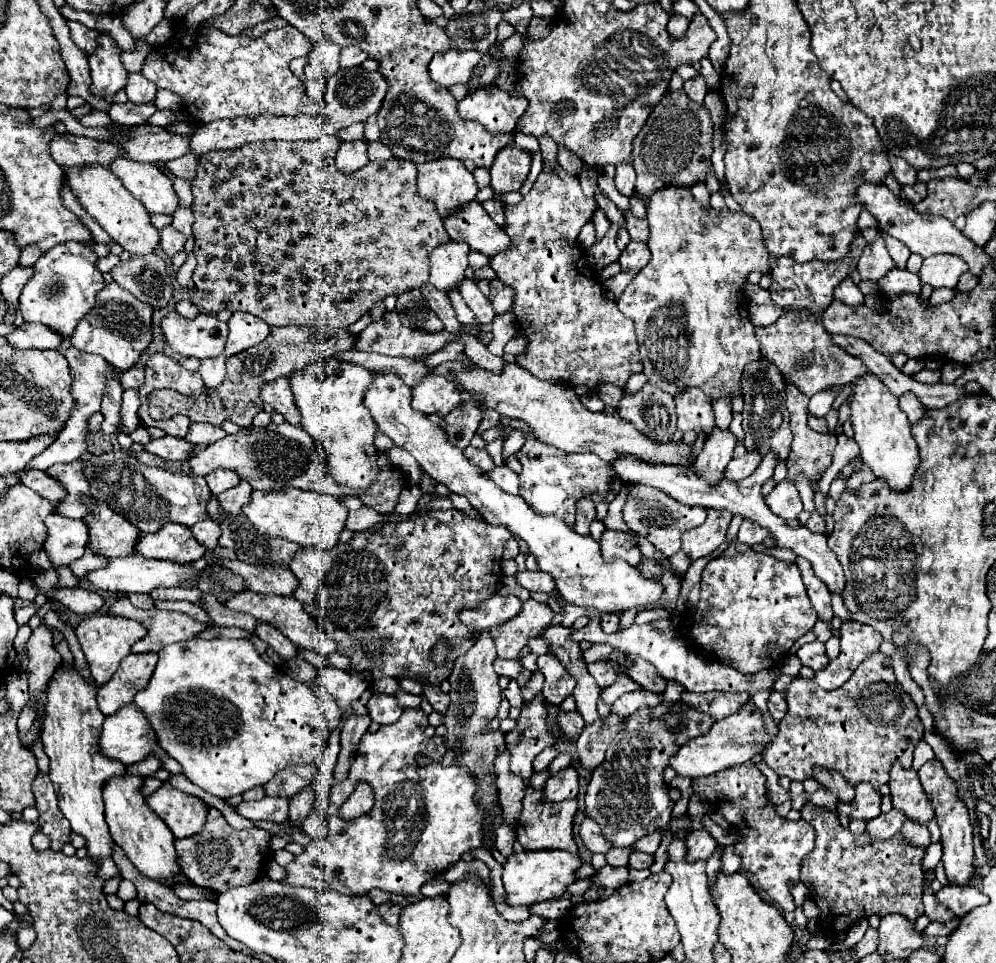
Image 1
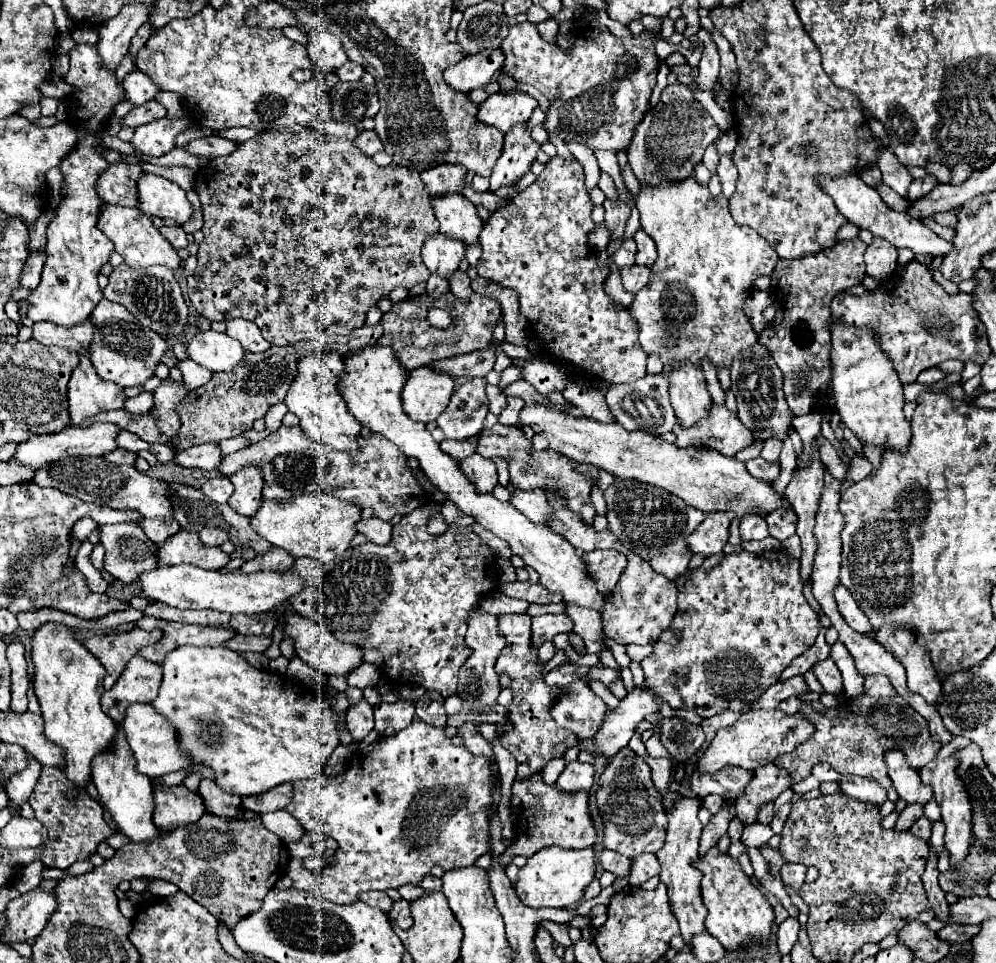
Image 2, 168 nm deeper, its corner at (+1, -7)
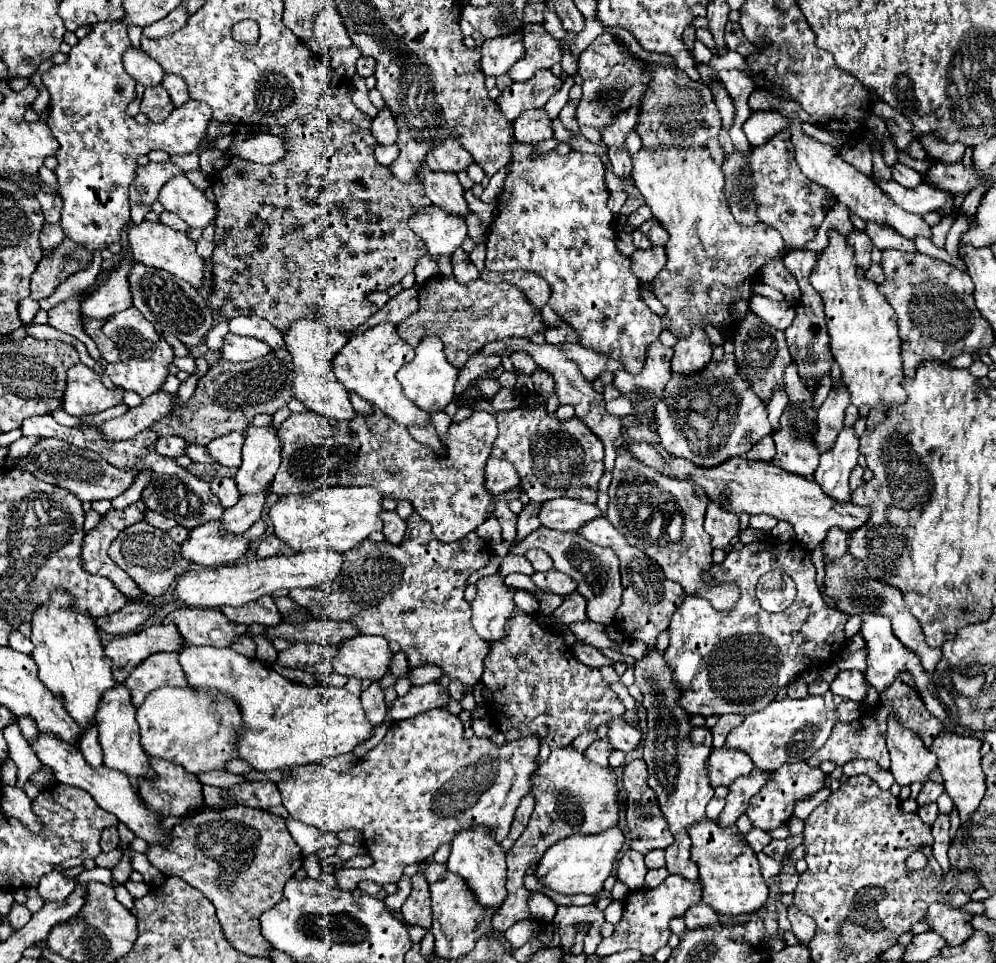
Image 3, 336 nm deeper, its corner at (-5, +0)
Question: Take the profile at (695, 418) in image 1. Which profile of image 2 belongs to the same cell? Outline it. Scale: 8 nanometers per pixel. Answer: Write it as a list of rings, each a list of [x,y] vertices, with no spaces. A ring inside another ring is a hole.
[[[685,363],[671,373],[669,395],[683,429],[693,427],[707,415],[707,409],[711,409],[711,395],[707,391],[703,371],[691,363]]]

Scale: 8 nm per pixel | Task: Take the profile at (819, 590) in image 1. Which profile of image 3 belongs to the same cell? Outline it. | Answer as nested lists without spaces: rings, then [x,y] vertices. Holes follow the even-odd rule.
[[[839,382],[827,396],[827,400],[821,404],[817,414],[817,434],[815,444],[819,452],[825,452],[835,444],[837,434],[843,428],[845,420],[845,408],[849,406],[849,392],[845,392],[845,386]]]

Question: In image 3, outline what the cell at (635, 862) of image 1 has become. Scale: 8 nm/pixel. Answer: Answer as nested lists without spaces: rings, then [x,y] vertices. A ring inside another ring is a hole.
[[[653,850],[645,854],[645,864],[649,868],[665,868],[665,852],[663,850]]]

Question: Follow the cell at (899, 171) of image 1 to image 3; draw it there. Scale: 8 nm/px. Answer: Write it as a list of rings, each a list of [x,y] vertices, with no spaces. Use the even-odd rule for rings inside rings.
[[[897,162],[891,170],[893,170],[893,180],[899,182],[901,186],[905,186],[905,188],[915,188],[917,184],[923,182],[923,176],[919,172],[915,172],[913,168],[909,168],[901,162]]]

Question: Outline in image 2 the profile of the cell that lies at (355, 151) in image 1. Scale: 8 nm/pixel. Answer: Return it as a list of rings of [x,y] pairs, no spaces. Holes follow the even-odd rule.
[[[361,131],[353,143],[355,143],[355,147],[359,147],[359,151],[363,151],[363,155],[367,155],[367,157],[373,157],[377,151],[383,149],[383,145],[381,145],[379,137],[375,135],[375,131]]]

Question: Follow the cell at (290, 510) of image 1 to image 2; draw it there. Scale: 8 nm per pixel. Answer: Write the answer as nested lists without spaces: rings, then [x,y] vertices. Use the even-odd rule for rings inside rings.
[[[307,493],[289,501],[261,501],[259,511],[251,517],[251,527],[293,557],[313,557],[321,563],[329,563],[349,547],[351,537],[357,533],[355,523],[359,519],[361,509],[357,505],[329,493]]]

